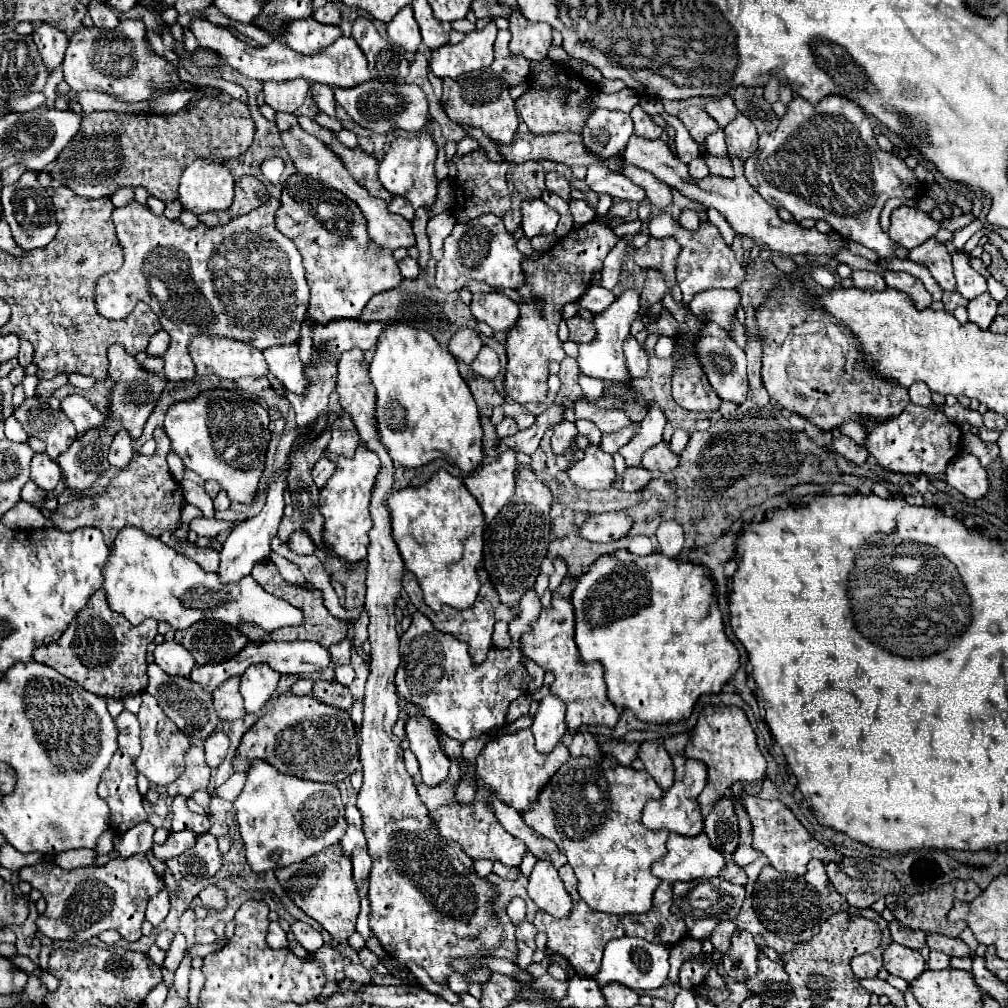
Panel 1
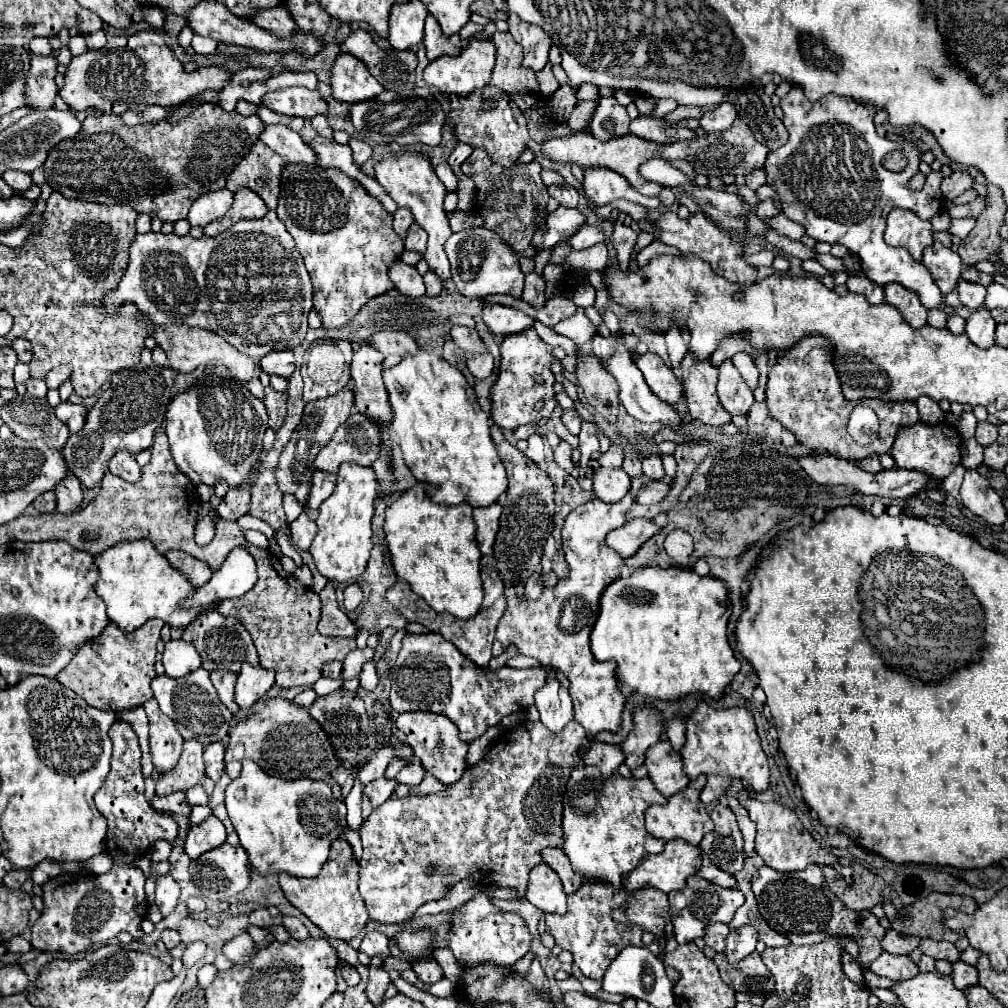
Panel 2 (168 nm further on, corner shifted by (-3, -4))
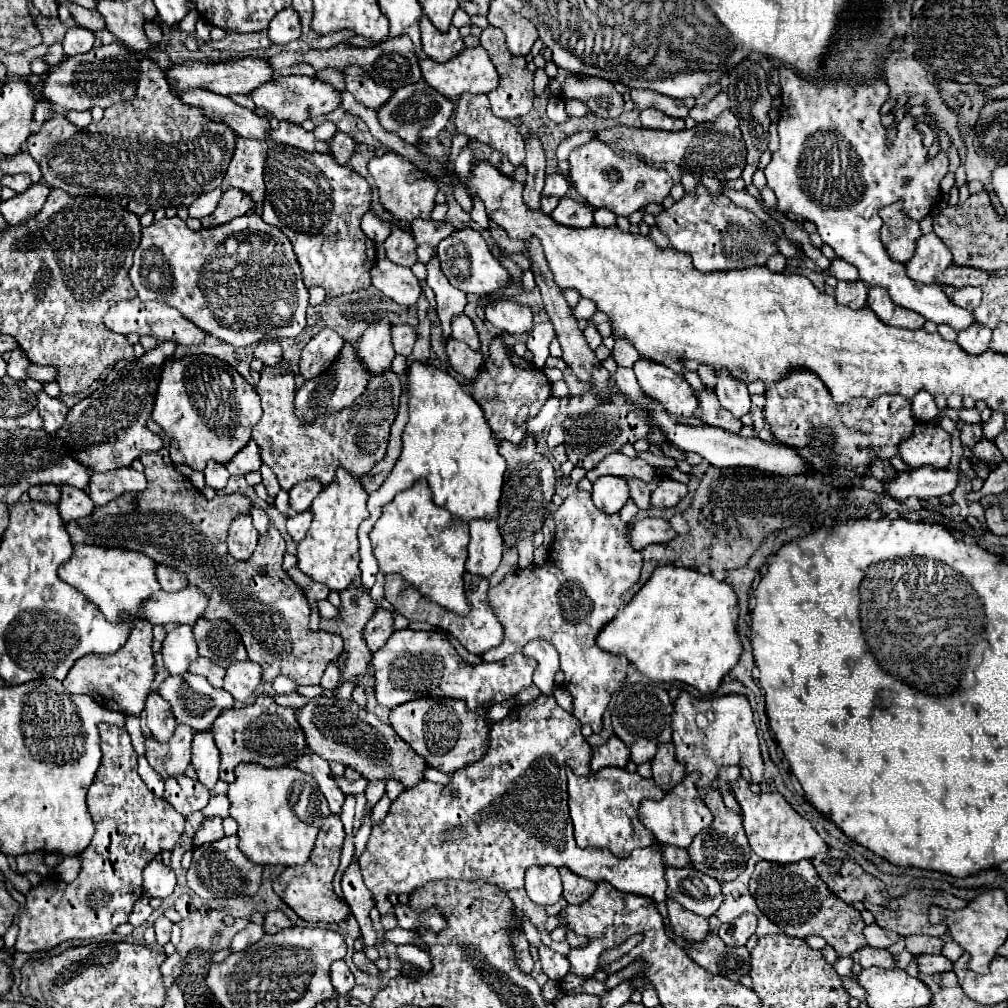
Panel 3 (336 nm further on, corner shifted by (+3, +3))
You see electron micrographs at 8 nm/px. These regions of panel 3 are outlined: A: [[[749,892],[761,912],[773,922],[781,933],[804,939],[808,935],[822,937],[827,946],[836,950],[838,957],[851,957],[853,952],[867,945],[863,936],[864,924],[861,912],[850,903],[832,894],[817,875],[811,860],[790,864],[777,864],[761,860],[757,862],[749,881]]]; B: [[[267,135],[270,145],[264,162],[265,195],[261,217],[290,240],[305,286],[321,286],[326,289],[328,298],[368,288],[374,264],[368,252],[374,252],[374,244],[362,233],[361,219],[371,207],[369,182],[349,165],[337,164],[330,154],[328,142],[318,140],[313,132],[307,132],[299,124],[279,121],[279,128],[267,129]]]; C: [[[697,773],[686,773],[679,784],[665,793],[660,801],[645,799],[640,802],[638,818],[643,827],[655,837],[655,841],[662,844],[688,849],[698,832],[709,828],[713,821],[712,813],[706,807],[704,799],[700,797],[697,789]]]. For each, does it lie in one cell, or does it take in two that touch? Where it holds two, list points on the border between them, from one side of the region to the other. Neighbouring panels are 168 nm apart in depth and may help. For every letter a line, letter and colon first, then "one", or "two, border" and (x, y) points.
A: one
B: two, border (270, 143), (284, 143), (310, 152), (329, 153)
C: one

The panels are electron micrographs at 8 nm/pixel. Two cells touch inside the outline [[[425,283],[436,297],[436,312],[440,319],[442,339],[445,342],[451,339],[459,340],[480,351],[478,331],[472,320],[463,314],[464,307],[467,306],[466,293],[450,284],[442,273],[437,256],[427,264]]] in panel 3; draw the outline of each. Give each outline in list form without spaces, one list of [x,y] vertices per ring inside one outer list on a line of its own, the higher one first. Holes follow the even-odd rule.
[[[437,256],[427,264],[425,283],[433,290],[436,297],[436,312],[440,319],[442,339],[445,342],[450,341],[453,318],[460,316],[467,306],[466,293],[450,284],[442,273]]]
[[[465,314],[453,318],[451,339],[462,341],[470,348],[480,351],[481,344],[476,327]]]

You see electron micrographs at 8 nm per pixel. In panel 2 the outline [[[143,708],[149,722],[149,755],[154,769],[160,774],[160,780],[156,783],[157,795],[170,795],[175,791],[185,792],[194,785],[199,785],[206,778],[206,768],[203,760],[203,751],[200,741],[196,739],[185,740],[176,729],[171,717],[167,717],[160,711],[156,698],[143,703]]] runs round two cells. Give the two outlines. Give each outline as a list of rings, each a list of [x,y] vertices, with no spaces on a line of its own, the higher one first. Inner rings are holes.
[[[156,698],[143,703],[149,722],[149,755],[154,769],[160,776],[175,770],[185,739],[176,729],[171,717],[160,711]]]
[[[196,739],[185,740],[180,759],[175,770],[167,775],[160,776],[156,783],[157,795],[170,795],[175,791],[185,792],[194,785],[199,785],[206,778],[206,768],[203,760],[203,751],[200,741]]]

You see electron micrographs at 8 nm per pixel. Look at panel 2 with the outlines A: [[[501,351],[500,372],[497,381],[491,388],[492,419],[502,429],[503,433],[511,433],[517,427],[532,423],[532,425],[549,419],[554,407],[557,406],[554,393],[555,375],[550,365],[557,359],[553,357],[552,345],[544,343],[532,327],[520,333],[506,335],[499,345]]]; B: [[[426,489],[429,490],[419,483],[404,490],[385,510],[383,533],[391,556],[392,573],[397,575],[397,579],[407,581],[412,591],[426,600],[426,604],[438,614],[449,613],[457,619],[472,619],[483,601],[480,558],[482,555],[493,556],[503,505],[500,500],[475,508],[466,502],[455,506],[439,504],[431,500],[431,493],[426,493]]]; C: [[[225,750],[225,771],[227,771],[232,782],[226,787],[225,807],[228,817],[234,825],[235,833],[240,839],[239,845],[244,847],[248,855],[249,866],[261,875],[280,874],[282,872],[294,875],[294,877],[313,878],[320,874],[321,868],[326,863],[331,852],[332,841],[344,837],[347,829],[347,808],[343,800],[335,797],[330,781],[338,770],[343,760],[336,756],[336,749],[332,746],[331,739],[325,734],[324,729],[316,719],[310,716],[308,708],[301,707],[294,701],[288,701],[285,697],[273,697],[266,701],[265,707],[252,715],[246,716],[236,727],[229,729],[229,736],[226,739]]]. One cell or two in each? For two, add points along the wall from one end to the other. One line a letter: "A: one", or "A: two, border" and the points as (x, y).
A: one
B: two, border (473, 508), (472, 516), (476, 526), (475, 535), (481, 555)
C: two, border (232, 780), (239, 774), (242, 761), (251, 758), (272, 776), (329, 782)

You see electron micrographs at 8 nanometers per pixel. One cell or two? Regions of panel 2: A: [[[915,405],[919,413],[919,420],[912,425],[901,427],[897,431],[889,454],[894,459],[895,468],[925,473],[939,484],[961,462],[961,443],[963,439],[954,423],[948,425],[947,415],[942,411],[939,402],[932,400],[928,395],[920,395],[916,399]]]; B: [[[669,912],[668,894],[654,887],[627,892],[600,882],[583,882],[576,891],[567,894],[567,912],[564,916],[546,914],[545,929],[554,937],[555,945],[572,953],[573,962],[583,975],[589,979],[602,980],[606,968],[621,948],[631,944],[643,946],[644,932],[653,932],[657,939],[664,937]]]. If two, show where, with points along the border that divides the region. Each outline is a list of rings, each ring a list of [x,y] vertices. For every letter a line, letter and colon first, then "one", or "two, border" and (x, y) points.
A: two, border (918, 420), (928, 424), (946, 421)
B: one

